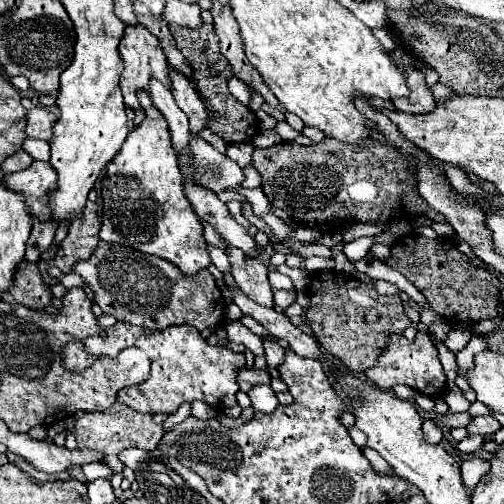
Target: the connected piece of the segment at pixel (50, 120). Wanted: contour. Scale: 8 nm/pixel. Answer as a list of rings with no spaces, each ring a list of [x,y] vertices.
[[[35,106],[27,112],[25,116],[27,124],[25,124],[25,134],[29,138],[41,138],[41,140],[51,140],[51,126],[55,124],[57,116],[53,112],[49,112],[47,108]]]

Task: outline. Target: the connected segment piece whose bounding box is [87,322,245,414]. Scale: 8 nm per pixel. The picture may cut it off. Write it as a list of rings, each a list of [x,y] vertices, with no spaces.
[[[117,322],[107,330],[107,340],[93,336],[87,342],[93,354],[109,354],[117,356],[123,348],[137,346],[145,350],[151,358],[151,374],[143,384],[127,386],[117,392],[117,400],[127,404],[137,412],[167,412],[173,414],[183,402],[203,400],[213,408],[231,408],[237,404],[235,394],[237,386],[237,370],[245,366],[245,356],[241,352],[233,352],[223,346],[211,346],[195,328],[191,326],[171,326],[159,332],[151,332],[133,324]]]

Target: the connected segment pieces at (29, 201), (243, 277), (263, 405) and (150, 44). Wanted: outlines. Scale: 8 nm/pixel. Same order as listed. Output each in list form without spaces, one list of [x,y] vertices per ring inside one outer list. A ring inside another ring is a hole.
[[[33,162],[31,168],[23,172],[7,174],[3,184],[25,198],[27,208],[41,220],[51,220],[51,208],[47,204],[47,194],[57,186],[57,172],[49,162]]]
[[[225,242],[225,254],[231,262],[231,274],[237,282],[237,286],[255,302],[273,308],[273,288],[269,284],[269,272],[267,266],[257,262],[255,258],[247,258],[245,252],[239,252],[239,248],[231,248]]]
[[[257,384],[247,394],[251,398],[251,406],[255,410],[259,410],[259,412],[273,412],[279,406],[279,400],[277,400],[277,396],[275,396],[275,392],[273,392],[273,388],[269,384],[265,384],[265,386]]]
[[[141,24],[125,28],[125,36],[119,44],[119,54],[121,54],[121,60],[123,60],[123,72],[121,72],[121,82],[119,84],[121,84],[121,92],[123,92],[129,108],[139,108],[139,100],[137,100],[135,94],[137,94],[137,90],[149,90],[149,78],[151,76],[163,80],[163,84],[167,88],[171,86],[169,80],[167,80],[167,58],[161,50],[161,44]]]

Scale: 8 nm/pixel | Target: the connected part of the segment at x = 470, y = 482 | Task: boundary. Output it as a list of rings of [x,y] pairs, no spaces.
[[[473,458],[469,462],[463,462],[461,464],[461,478],[463,478],[463,484],[465,488],[469,488],[473,492],[473,488],[479,484],[481,476],[489,472],[489,462],[487,460],[481,460],[481,458]]]

